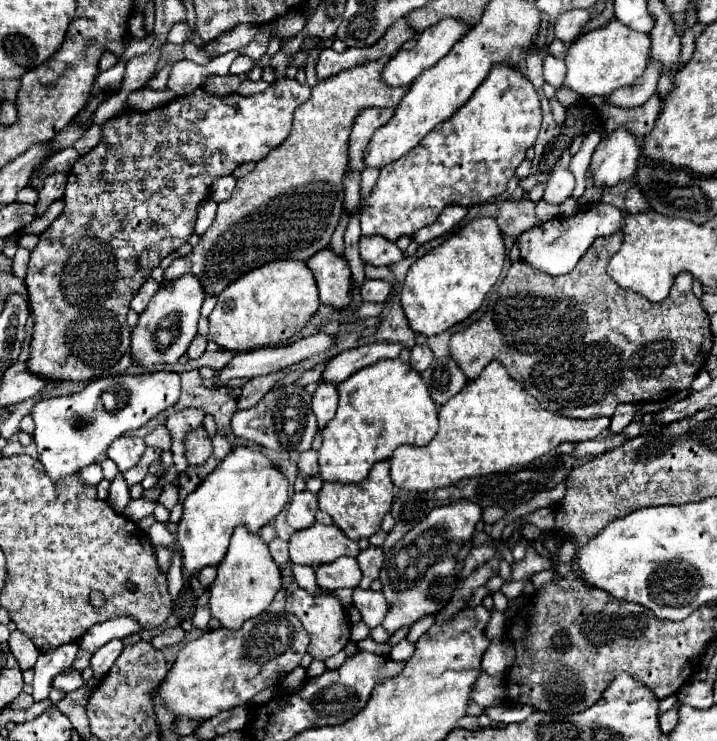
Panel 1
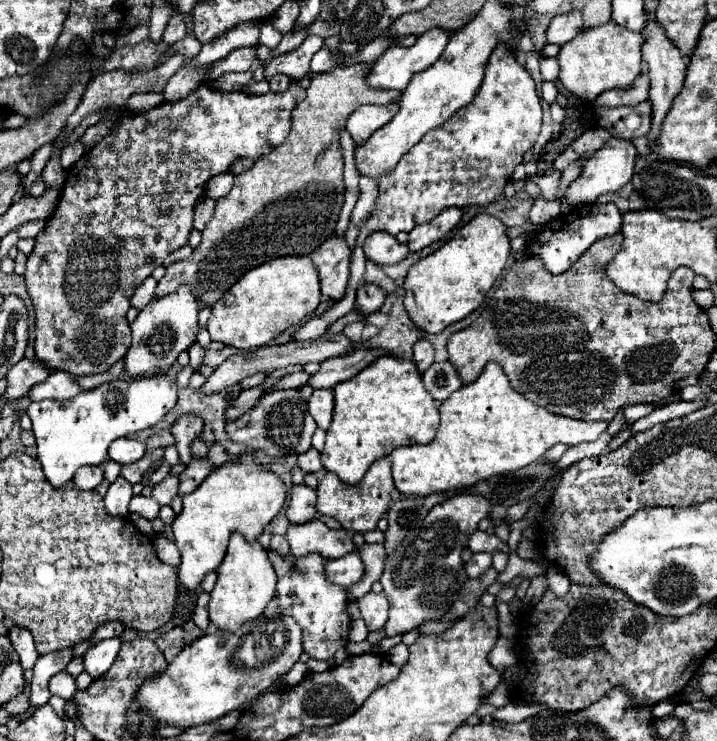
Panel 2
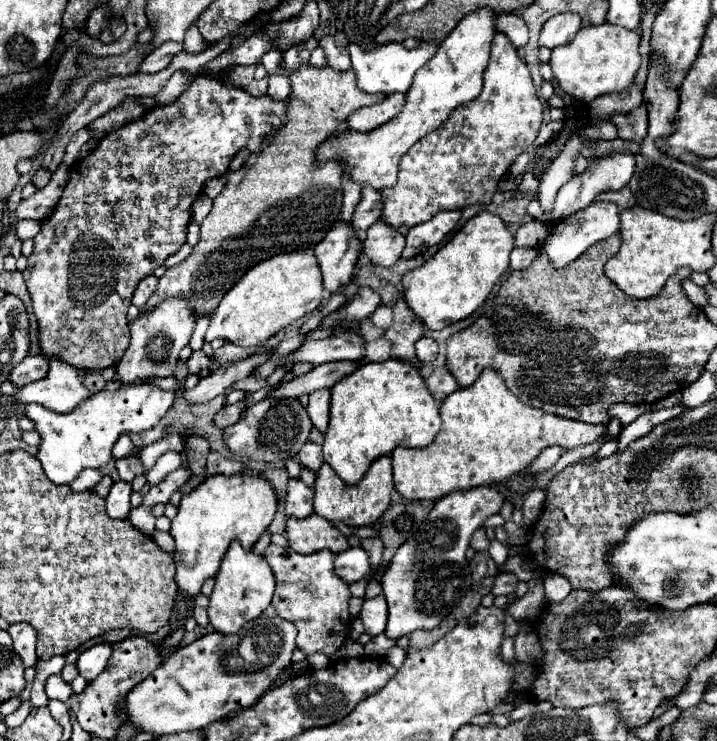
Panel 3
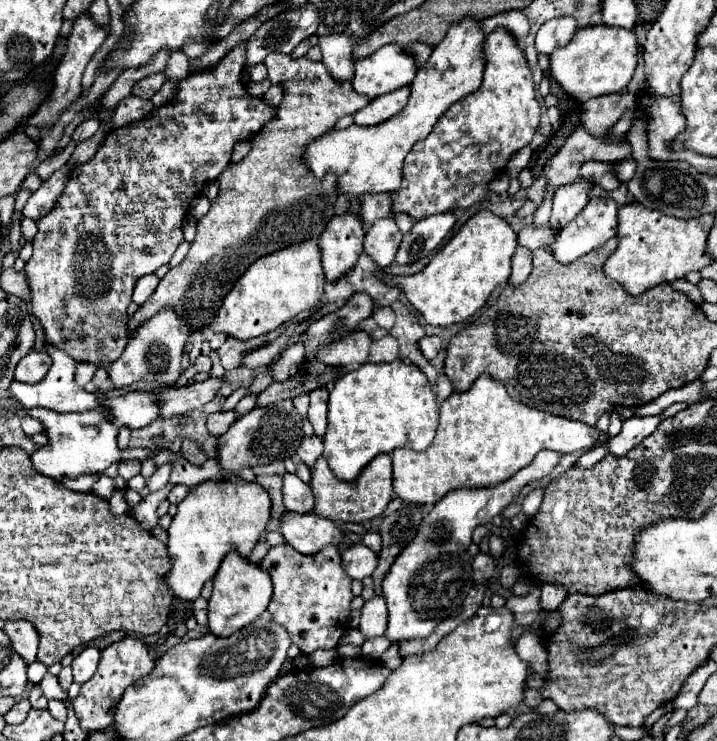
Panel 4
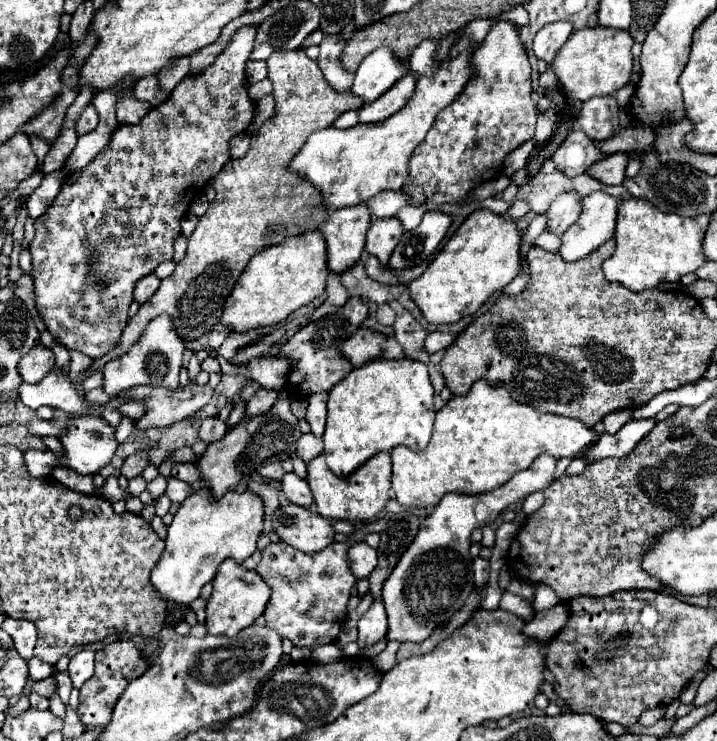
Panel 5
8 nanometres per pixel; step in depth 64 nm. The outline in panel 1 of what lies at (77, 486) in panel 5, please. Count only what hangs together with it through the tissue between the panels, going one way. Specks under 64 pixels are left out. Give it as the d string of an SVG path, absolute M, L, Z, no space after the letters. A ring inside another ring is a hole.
M90 464L88 468L82 468L78 472L78 476L82 478L82 482L86 486L96 486L102 480L102 468L100 468L100 464Z

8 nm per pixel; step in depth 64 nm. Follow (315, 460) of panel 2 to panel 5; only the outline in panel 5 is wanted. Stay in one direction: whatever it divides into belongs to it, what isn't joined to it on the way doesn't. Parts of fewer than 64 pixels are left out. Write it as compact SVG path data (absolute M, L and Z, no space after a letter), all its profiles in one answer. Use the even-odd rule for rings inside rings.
M302 434L300 440L298 440L298 444L296 444L296 454L298 454L304 462L308 462L308 460L316 458L318 454L322 454L322 448L324 448L322 438L312 436L312 434Z

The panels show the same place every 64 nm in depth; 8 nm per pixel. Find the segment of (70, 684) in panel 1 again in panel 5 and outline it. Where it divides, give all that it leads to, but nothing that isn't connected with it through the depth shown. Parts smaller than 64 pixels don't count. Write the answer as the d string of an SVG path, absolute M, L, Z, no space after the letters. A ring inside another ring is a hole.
M54 676L44 678L44 680L40 680L40 682L34 682L34 686L32 686L32 692L40 694L40 696L44 696L44 698L50 698L54 690L56 690L56 680L54 680Z

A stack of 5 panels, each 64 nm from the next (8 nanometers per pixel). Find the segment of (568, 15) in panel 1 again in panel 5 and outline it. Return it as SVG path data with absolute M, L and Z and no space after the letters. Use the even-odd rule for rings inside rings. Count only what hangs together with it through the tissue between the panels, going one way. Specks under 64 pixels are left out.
M552 22L546 24L536 36L534 36L534 54L536 58L544 60L546 64L552 64L556 52L562 48L562 44L568 40L572 34L572 24L570 22Z

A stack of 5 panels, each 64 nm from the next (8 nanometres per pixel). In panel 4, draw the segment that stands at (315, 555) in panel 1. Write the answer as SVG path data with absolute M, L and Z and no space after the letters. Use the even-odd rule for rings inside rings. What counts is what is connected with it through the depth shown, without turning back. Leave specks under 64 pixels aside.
M286 510L280 518L280 532L286 542L302 554L316 554L328 544L342 544L342 530L338 524L314 512L300 514Z

